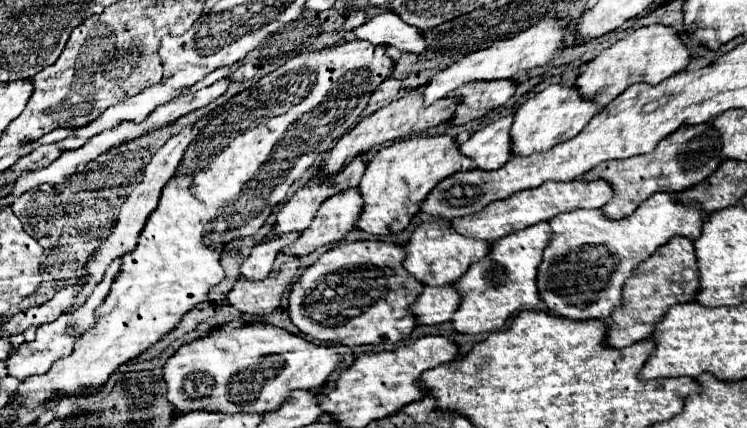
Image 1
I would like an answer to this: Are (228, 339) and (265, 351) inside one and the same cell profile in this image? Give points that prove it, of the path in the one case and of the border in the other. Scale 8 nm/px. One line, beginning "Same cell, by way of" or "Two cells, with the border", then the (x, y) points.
Same cell, by way of (239, 336)

